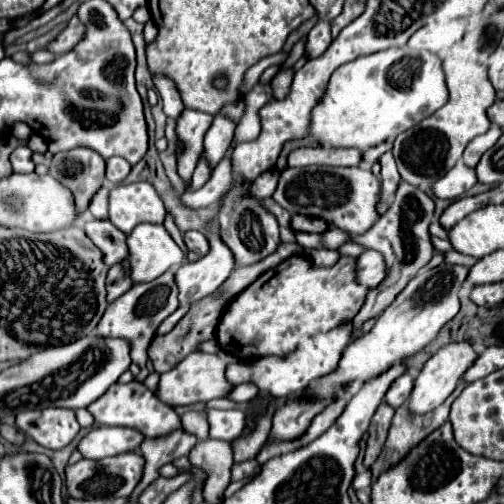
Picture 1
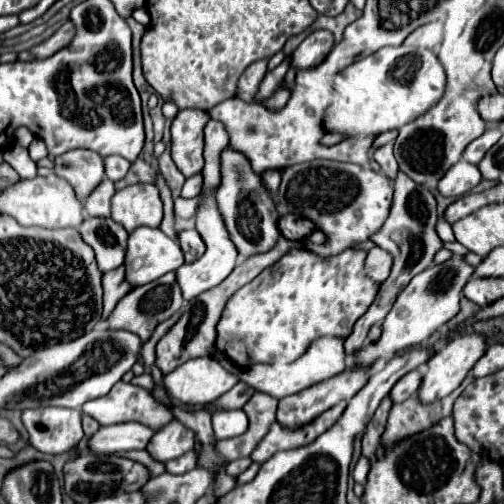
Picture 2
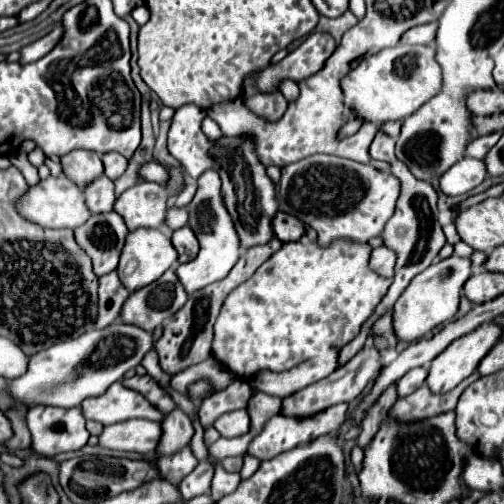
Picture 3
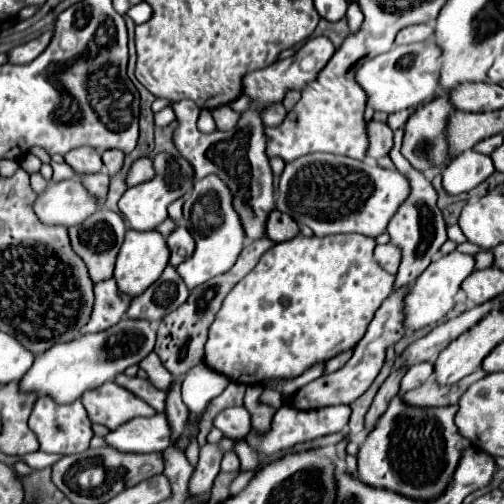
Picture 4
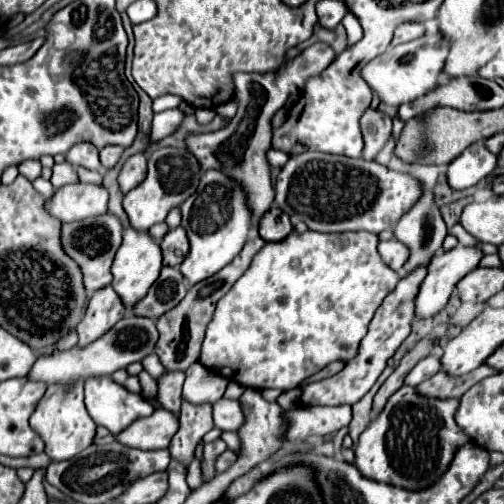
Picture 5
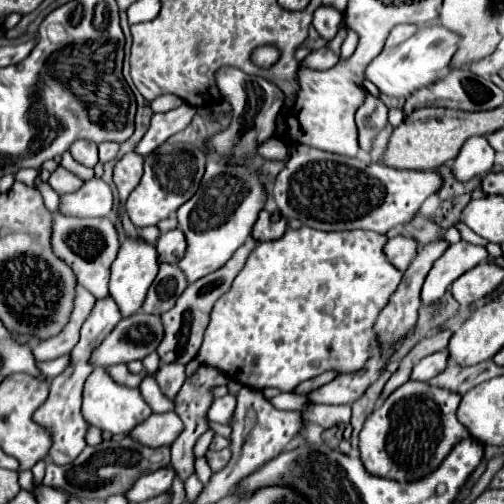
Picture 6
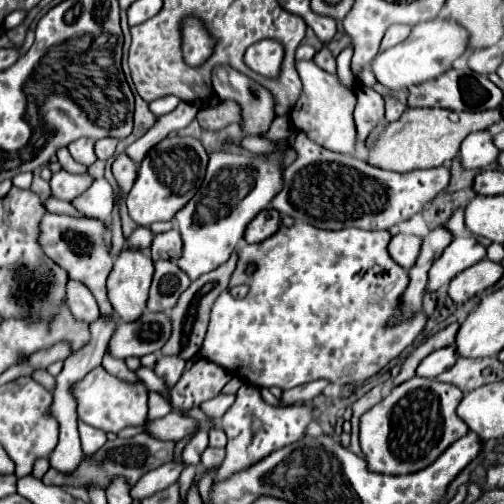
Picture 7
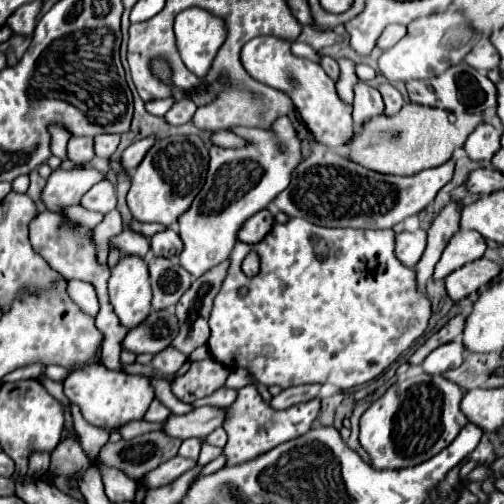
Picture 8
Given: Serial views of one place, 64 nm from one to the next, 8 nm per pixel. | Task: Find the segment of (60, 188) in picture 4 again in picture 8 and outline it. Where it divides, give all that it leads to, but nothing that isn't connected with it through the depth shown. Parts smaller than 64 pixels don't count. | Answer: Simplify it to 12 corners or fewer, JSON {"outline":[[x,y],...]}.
{"outline":[[108,180],[94,184],[80,202],[86,210],[108,214],[116,190]]}

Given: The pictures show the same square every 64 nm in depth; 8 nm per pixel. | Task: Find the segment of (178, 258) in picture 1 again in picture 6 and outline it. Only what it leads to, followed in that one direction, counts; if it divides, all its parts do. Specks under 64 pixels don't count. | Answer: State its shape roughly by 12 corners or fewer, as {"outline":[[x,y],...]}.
{"outline":[[126,236],[110,296],[122,316],[140,310],[158,274],[156,246]]}

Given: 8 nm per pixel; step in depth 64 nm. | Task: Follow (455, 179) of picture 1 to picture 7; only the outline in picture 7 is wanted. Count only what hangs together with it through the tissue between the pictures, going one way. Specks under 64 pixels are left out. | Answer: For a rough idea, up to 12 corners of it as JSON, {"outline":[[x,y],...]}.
{"outline":[[474,132],[460,150],[464,170],[486,170],[500,150],[490,132]]}

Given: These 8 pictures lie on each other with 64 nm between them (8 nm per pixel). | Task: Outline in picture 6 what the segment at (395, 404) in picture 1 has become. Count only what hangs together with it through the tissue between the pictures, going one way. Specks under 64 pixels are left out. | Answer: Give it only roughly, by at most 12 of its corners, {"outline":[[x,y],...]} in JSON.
{"outline":[[434,352],[414,366],[410,380],[426,382],[448,364],[448,352]]}

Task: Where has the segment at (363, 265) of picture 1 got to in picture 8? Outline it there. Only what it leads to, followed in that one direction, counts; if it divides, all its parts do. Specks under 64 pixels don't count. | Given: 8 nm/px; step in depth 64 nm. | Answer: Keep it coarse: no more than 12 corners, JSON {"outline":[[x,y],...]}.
{"outline":[[426,232],[396,234],[396,258],[414,268],[426,248]]}

